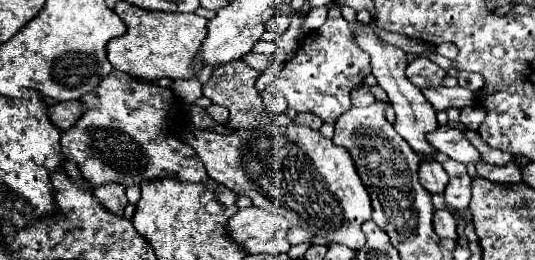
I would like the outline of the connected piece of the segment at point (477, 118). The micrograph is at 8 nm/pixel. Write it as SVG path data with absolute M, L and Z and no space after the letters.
M467 107L460 112L460 122L467 128L477 130L480 123L484 121L486 112L481 107Z

